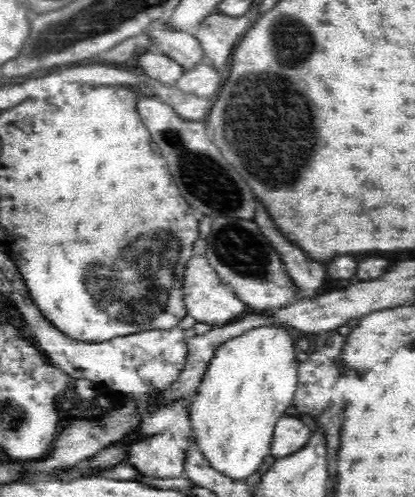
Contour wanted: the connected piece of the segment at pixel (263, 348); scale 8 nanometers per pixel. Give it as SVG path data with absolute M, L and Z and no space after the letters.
M258 326L236 338L230 338L215 350L198 391L188 404L192 432L200 452L214 470L232 480L244 481L252 476L262 466L264 458L271 454L274 428L292 405L298 386L298 360L294 344L290 332L284 326Z

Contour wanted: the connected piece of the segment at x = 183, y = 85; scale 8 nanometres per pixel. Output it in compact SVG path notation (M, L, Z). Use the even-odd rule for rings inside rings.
M205 60L198 62L192 70L184 71L184 74L176 81L175 87L182 92L195 94L202 98L210 98L219 92L224 83L226 70L218 72Z

